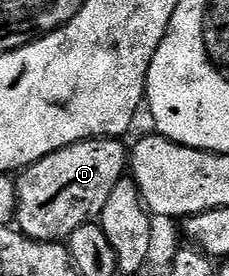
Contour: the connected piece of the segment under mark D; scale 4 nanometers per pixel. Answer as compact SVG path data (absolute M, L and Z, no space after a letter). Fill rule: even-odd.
M94 137L91 141L77 141L60 151L52 151L52 155L44 155L27 169L21 170L17 178L18 211L16 225L21 233L34 241L51 243L65 242L76 231L76 227L89 225L101 218L104 203L108 203L108 195L112 195L112 187L123 180L128 169L128 145L117 137Z

